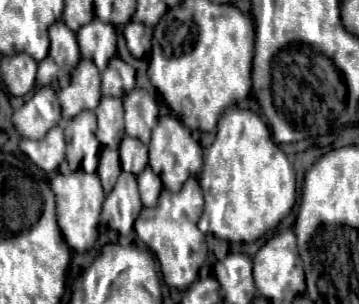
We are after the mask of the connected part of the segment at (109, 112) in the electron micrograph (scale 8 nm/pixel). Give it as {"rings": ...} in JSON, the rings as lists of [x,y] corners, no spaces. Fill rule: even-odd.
{"rings":[[[102,96],[98,108],[96,108],[96,118],[98,118],[98,130],[96,138],[108,146],[108,148],[118,148],[120,140],[124,138],[124,110],[122,110],[122,98],[110,98]]]}

